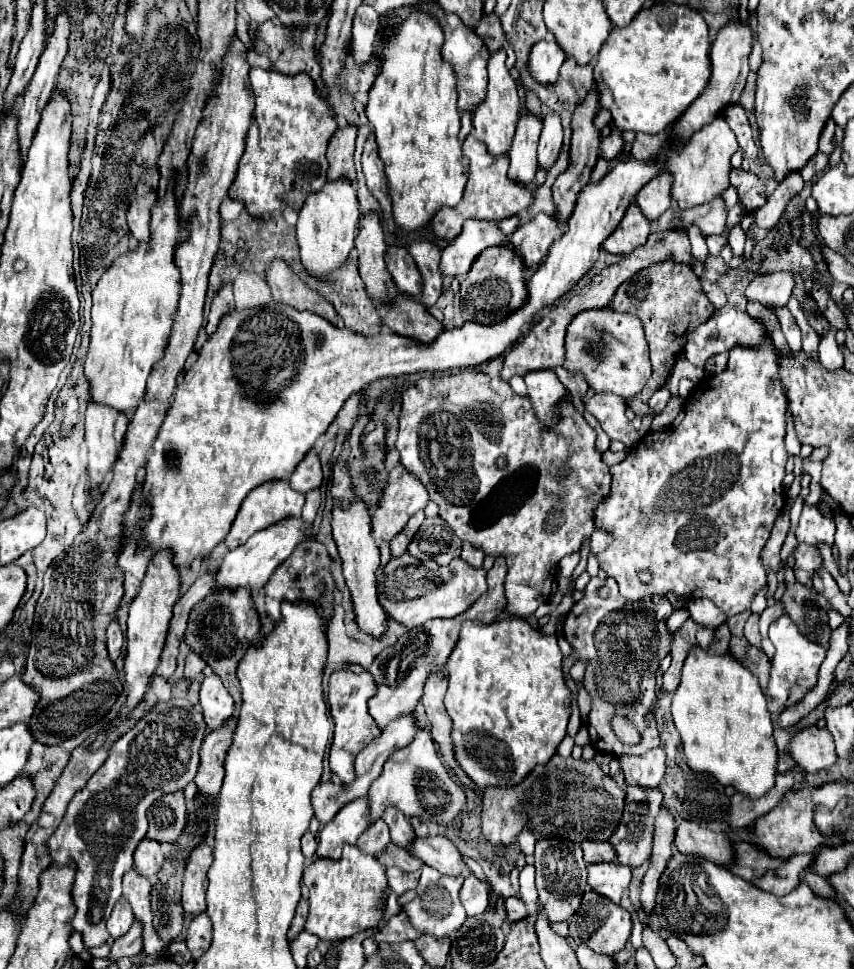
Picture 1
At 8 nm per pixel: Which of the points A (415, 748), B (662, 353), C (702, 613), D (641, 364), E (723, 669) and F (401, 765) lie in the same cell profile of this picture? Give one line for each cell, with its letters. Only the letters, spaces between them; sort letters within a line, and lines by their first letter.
A F
B
C
D
E

